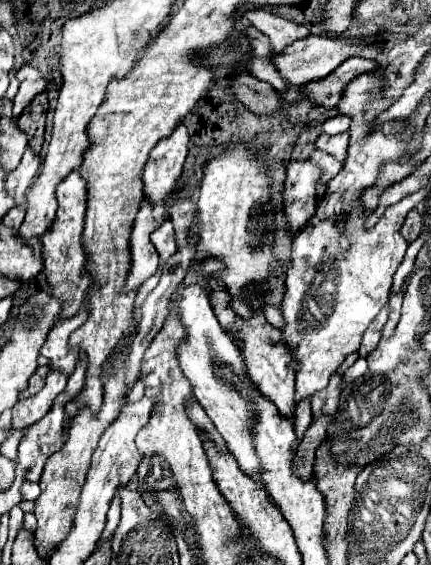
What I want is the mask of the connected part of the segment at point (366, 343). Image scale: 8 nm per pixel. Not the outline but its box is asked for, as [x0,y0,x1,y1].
[358,305,389,355]

